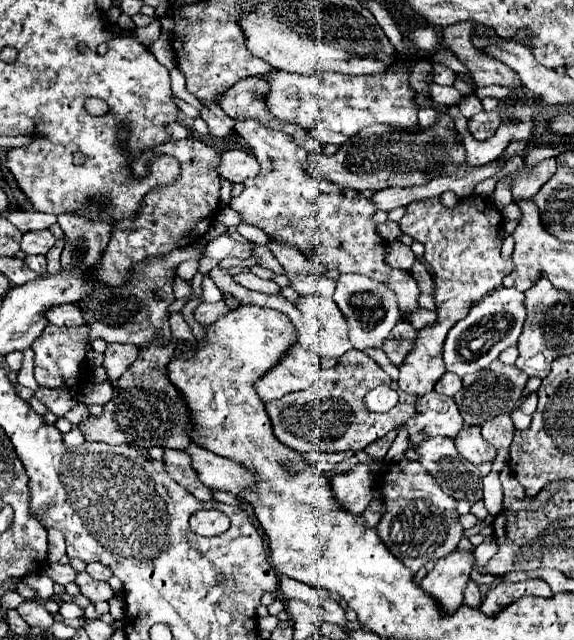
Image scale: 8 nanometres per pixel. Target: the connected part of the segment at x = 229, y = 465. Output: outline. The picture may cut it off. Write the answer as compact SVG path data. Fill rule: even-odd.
M191 442L189 448L183 448L183 452L189 454L199 480L211 490L225 490L235 496L243 496L243 490L253 488L253 474L249 474L249 470L241 464L207 452L195 442Z

